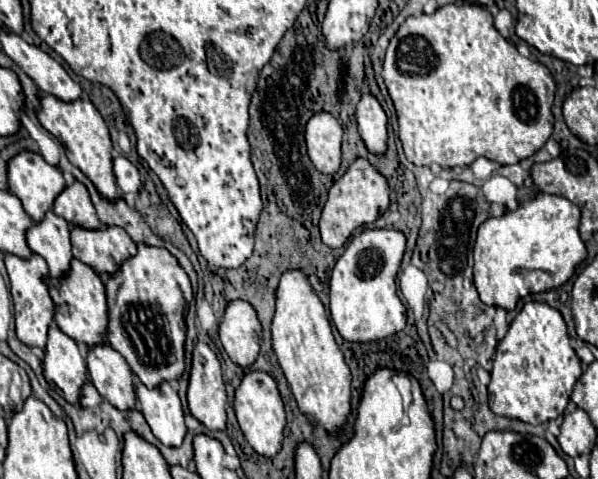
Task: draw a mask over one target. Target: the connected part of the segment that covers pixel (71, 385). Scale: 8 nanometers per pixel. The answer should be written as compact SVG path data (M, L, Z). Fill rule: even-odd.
M57 325L49 327L43 357L43 377L47 379L49 387L69 403L77 403L79 389L87 381L87 363L77 343Z

